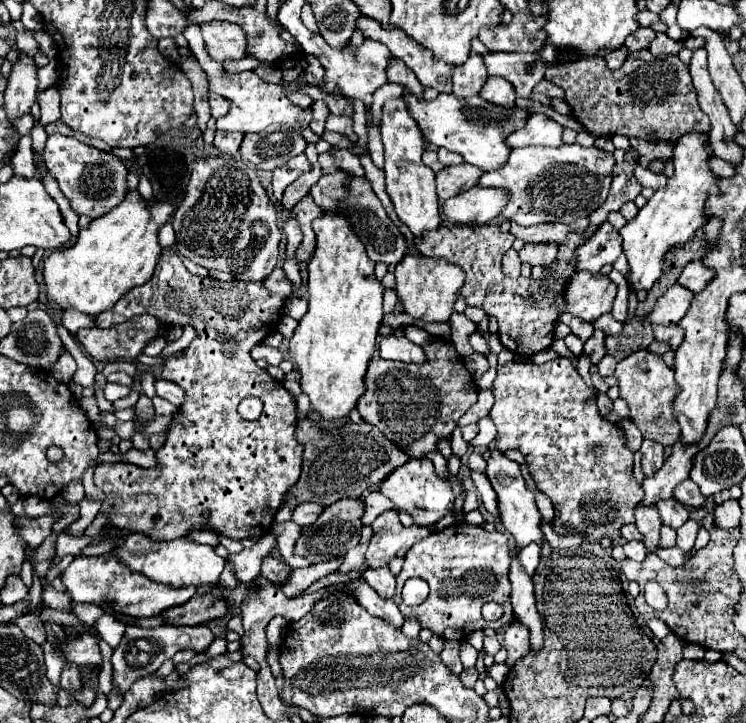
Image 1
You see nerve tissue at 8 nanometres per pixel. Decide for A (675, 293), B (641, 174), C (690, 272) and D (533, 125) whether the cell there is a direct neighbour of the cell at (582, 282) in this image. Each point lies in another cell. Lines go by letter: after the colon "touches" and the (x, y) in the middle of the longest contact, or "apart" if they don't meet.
A: apart
B: apart
C: apart
D: apart

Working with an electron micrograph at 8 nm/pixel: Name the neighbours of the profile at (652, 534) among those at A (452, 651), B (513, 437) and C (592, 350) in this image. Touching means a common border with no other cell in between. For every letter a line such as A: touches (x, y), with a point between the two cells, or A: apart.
A: apart
B: touches (634, 509)
C: apart

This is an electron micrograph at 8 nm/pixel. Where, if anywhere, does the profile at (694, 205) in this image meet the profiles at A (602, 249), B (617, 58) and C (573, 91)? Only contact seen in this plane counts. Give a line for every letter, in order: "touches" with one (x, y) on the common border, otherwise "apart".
A: touches (621, 242)
B: apart
C: touches (689, 132)

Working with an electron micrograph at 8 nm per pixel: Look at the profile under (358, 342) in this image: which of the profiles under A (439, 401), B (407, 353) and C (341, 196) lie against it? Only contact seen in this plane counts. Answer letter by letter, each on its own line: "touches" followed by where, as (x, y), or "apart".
A: touches (364, 381)
B: touches (376, 345)
C: touches (355, 231)

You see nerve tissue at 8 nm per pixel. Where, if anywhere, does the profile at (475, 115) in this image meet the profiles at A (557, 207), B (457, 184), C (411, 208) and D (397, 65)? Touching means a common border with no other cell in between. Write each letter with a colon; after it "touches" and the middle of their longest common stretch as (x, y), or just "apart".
A: touches (502, 165)
B: touches (474, 165)
C: touches (414, 120)
D: touches (414, 95)

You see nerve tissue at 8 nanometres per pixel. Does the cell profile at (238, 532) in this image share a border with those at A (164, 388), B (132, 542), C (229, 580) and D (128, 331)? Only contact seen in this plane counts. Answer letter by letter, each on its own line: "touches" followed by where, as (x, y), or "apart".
A: touches (180, 386)
B: touches (157, 539)
C: apart
D: touches (132, 318)

